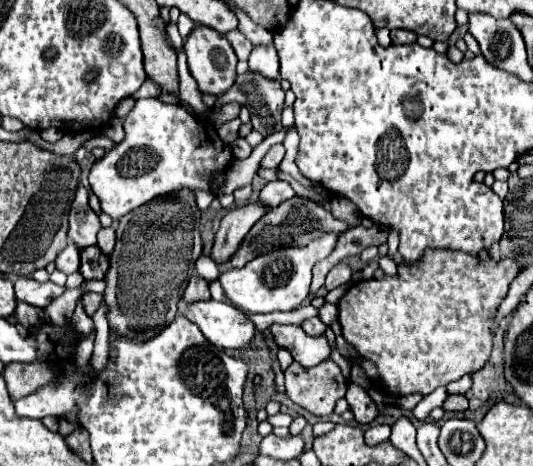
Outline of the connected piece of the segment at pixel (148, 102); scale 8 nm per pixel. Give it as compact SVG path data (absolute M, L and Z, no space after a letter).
M158 98L136 100L124 118L126 138L104 158L96 160L90 170L90 186L102 204L102 212L114 220L150 202L156 196L176 192L180 188L210 190L214 174L228 168L232 160L226 146L212 124L196 120L182 104L164 104Z

